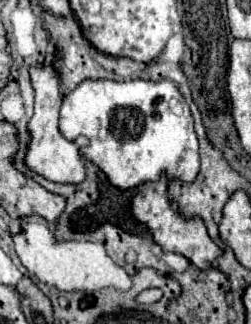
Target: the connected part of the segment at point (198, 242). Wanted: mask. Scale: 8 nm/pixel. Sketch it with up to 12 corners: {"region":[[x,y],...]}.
{"region":[[168,180],[142,186],[130,214],[162,252],[208,270],[222,250],[202,220],[180,216]]}

